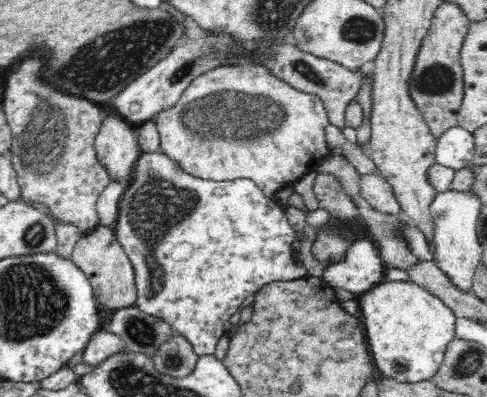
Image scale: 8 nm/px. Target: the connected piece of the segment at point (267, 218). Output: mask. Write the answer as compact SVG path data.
M162 148L154 151L141 151L134 161L129 186L120 199L118 216L111 227L115 232L117 241L124 247L126 254L131 260L136 273L136 291L138 291L135 306L140 310L162 319L171 325L171 329L184 335L199 356L214 354L214 348L218 340L226 334L226 324L242 306L242 302L248 296L258 292L266 284L276 281L289 281L302 278L306 275L306 268L297 266L292 259L291 246L295 240L304 240L304 231L294 230L286 218L286 210L283 205L278 205L273 198L266 195L257 184L249 178L238 177L234 180L210 180L199 177L186 171L178 161L168 156Z

